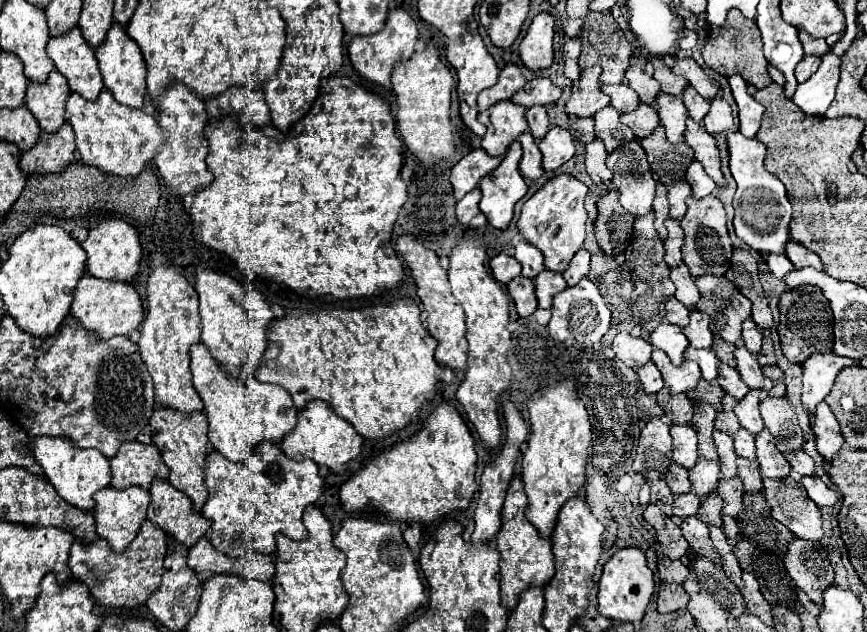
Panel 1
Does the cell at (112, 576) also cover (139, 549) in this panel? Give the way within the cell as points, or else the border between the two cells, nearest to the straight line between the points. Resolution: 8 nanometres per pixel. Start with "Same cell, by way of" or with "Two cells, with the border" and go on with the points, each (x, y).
Same cell, by way of (132, 570)

